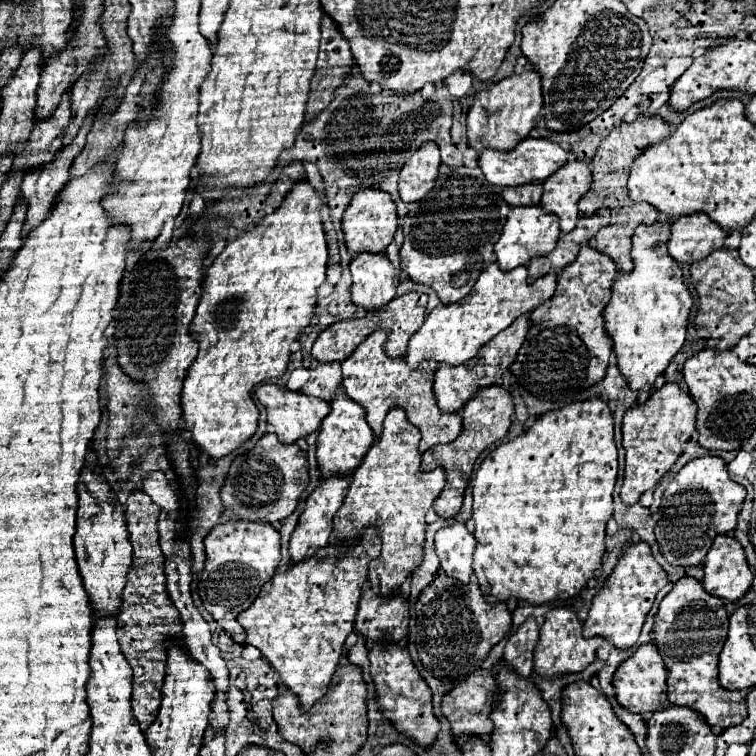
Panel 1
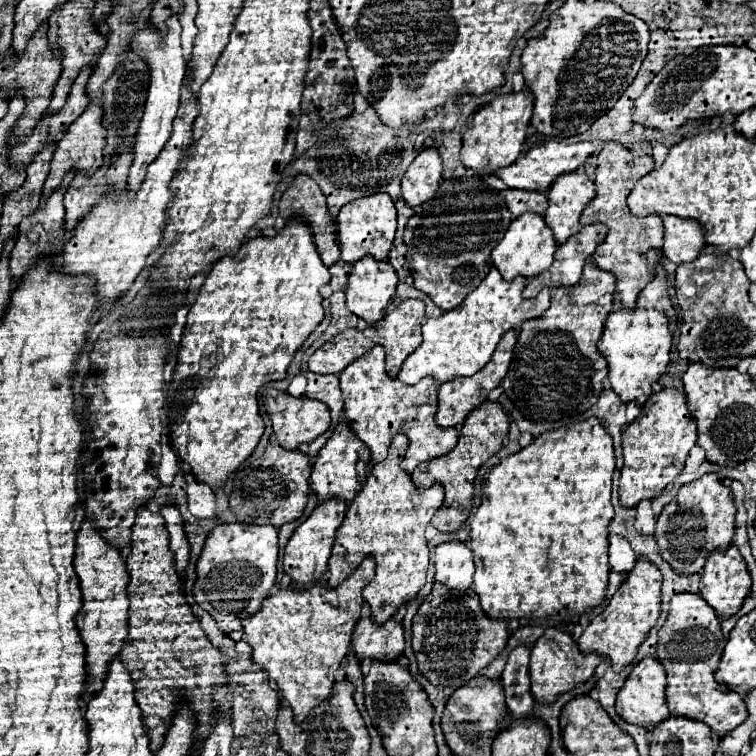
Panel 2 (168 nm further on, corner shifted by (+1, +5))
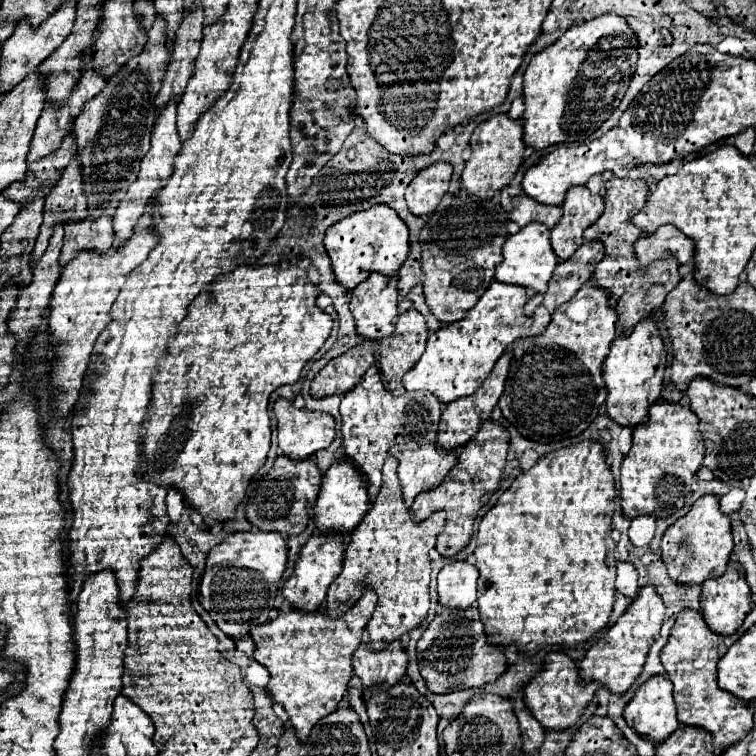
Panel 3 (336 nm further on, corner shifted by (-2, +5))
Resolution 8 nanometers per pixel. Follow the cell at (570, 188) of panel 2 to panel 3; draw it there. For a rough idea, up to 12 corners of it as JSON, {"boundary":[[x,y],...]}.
{"boundary":[[573,186],[551,228],[565,260],[583,244],[583,230],[603,214],[603,198]]}

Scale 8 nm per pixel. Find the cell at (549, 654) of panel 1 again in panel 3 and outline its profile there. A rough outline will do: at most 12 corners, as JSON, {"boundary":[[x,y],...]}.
{"boundary":[[563,652],[523,688],[547,730],[577,722],[601,684],[583,680]]}

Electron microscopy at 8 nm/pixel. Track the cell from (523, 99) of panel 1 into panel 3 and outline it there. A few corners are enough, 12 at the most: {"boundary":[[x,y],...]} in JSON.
{"boundary":[[497,114],[471,134],[461,186],[491,198],[523,162],[523,120]]}

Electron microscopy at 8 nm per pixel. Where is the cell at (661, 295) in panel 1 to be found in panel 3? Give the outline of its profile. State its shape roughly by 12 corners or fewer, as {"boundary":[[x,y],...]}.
{"boundary":[[655,318],[617,334],[603,362],[607,414],[645,422],[667,352]]}

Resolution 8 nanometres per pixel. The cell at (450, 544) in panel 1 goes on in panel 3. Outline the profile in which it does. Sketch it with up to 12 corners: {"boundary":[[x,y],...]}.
{"boundary":[[445,564],[437,576],[439,602],[469,608],[477,600],[477,568]]}

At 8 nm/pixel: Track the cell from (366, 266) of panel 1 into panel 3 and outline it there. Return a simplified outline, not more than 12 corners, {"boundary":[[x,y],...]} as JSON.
{"boundary":[[371,272],[351,290],[357,334],[395,330],[397,276]]}

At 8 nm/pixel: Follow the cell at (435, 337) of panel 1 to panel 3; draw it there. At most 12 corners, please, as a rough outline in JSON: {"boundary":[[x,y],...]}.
{"boundary":[[493,280],[429,334],[405,390],[473,394],[513,340],[541,334],[527,290]]}

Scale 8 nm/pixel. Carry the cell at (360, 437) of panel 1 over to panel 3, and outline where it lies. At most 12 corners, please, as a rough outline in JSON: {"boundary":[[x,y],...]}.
{"boundary":[[345,458],[323,474],[319,532],[351,532],[369,508],[367,482]]}

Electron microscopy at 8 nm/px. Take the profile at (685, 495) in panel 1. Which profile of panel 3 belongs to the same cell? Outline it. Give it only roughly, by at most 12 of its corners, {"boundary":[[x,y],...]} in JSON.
{"boundary":[[701,496],[665,530],[671,580],[723,574],[731,520],[719,496]]}

